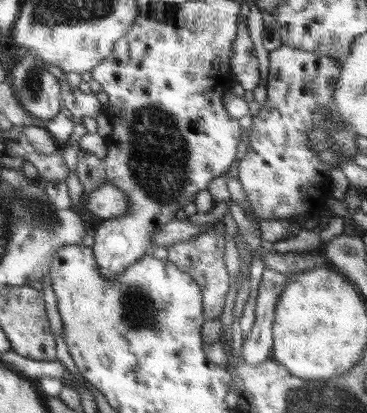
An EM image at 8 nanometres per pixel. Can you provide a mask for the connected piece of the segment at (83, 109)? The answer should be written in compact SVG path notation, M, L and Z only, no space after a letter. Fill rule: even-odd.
M67 80L59 82L59 86L61 86L61 106L69 110L73 118L89 117L96 119L99 113L103 112L104 107L95 97L95 94L84 94L79 88L72 91Z

